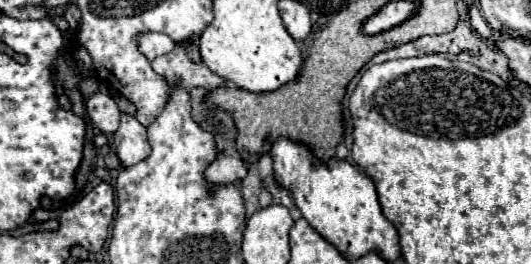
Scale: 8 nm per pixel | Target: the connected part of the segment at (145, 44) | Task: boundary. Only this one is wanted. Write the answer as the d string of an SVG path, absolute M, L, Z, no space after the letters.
M147 32L139 38L139 50L149 58L155 60L163 54L169 54L175 48L175 40L171 40L167 34L159 32Z

